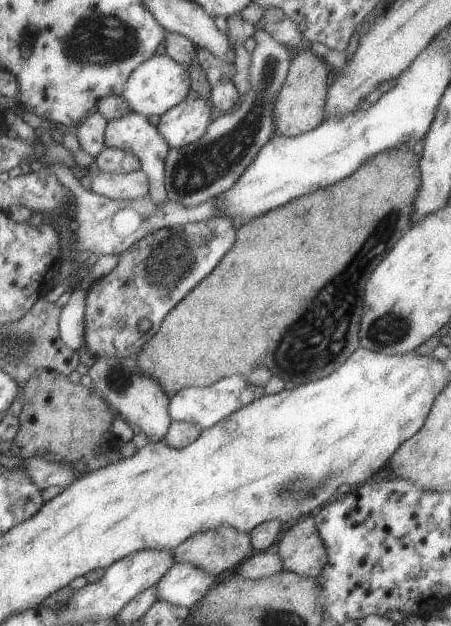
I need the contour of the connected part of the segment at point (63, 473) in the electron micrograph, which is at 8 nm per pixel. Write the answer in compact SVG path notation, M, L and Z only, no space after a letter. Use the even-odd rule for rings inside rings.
M38 457L25 458L19 468L22 468L27 479L33 481L33 485L37 485L41 490L49 486L65 488L81 477L73 473L75 471L73 465L55 463L55 461L47 461Z

